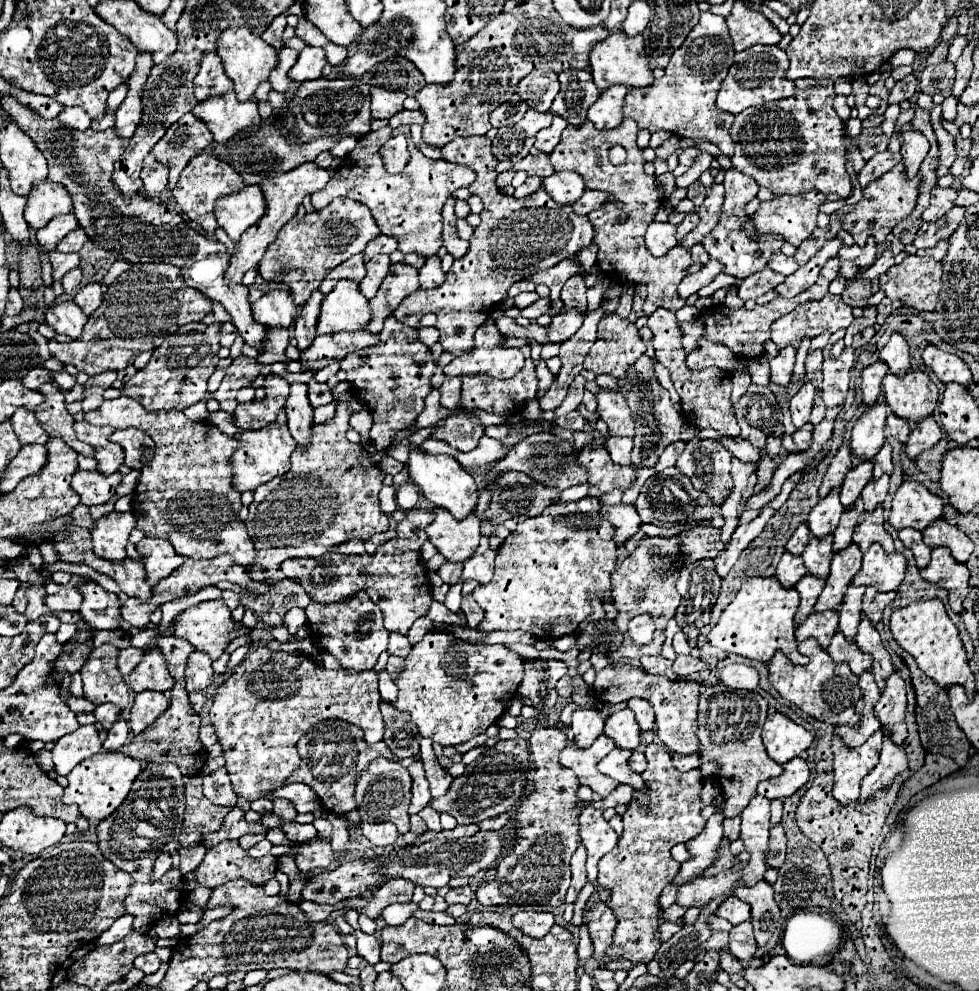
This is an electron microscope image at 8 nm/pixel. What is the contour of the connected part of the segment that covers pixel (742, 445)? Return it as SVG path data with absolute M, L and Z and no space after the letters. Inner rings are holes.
M718 437L718 443L722 443L722 447L726 447L732 457L736 457L742 463L760 463L760 449L756 449L750 441L734 441L730 437Z

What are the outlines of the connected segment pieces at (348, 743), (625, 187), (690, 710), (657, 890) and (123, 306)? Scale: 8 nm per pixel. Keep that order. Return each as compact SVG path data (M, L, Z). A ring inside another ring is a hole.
M324 721L318 723L308 735L304 735L298 741L298 753L302 757L300 769L292 773L288 779L290 783L306 783L320 799L324 809L336 815L344 815L354 809L354 779L356 775L366 769L376 757L388 757L394 761L400 761L404 767L408 767L414 759L398 759L392 755L392 751L380 741L376 745L368 745L364 741L364 733L356 725L348 725L344 721Z
M624 119L622 127L598 131L590 121L582 127L566 127L562 131L562 139L550 155L550 163L554 171L572 169L584 177L586 187L591 190L612 193L612 203L602 205L600 209L592 211L588 217L594 225L594 243L598 245L598 267L608 275L618 275L614 279L620 285L638 285L644 283L648 287L648 301L644 303L644 315L652 315L658 307L677 312L686 305L686 301L678 295L678 283L688 275L688 267L692 265L690 251L680 245L672 248L664 257L654 257L648 253L644 245L644 231L654 221L654 216L662 206L658 195L656 179L644 173L644 157L642 151L636 147L636 133L638 127L634 119ZM614 145L622 145L628 151L628 159L620 165L612 165L608 159L608 151ZM626 214L624 222L618 217Z
M612 665L596 671L596 681L592 685L596 697L604 703L622 703L632 697L648 699L654 707L656 715L656 735L672 753L698 753L698 737L696 737L696 707L700 685L698 683L676 683L662 675L650 675L644 669L636 669L630 665Z
M650 743L644 755L648 759L648 769L642 773L646 789L632 793L626 813L622 815L624 833L620 835L618 845L598 863L596 887L606 891L606 905L618 919L614 943L606 949L604 959L599 962L600 968L606 968L607 961L614 959L626 959L636 965L654 959L660 947L660 941L654 937L662 915L658 899L662 889L672 883L680 871L680 863L672 859L670 849L678 843L688 843L706 825L706 819L700 815L704 807L700 801L700 769L688 773L676 771L668 749L658 743Z
M144 263L144 265L132 265L126 273L122 273L106 291L104 303L94 311L82 331L82 335L76 341L64 343L50 341L48 347L54 353L54 357L62 363L74 365L78 371L84 371L86 375L98 375L102 371L120 371L134 363L134 359L150 349L156 349L162 345L164 337L178 331L178 327L190 323L190 321L202 321L208 313L212 313L212 301L202 295L198 289L188 287L181 274L181 269L168 263Z

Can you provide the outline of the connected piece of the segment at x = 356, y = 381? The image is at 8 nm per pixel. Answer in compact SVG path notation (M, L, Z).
M408 327L408 341L382 341L374 347L350 353L340 363L340 369L346 371L346 381L354 387L354 397L372 411L374 425L370 429L370 439L378 451L384 451L392 445L398 431L414 427L418 415L424 411L424 399L432 391L430 379L436 371L436 363L430 349L418 341L418 331Z

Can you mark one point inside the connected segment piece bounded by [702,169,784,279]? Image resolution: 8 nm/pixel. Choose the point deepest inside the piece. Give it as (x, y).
(742, 255)

